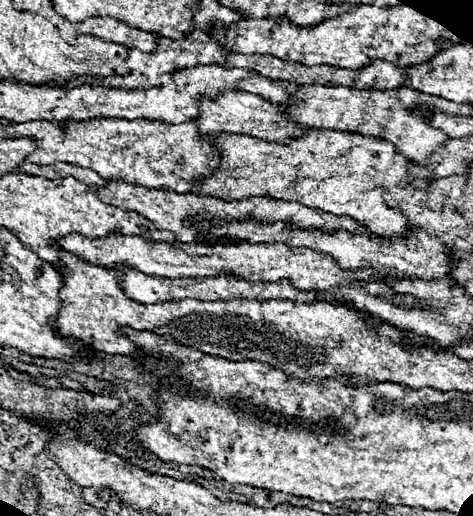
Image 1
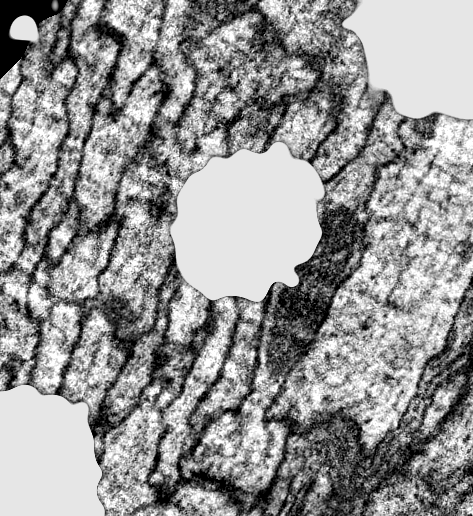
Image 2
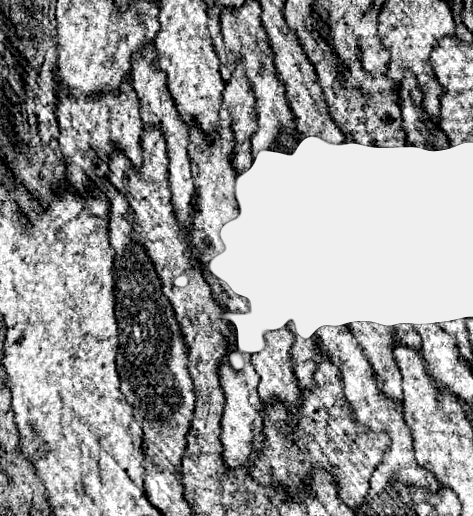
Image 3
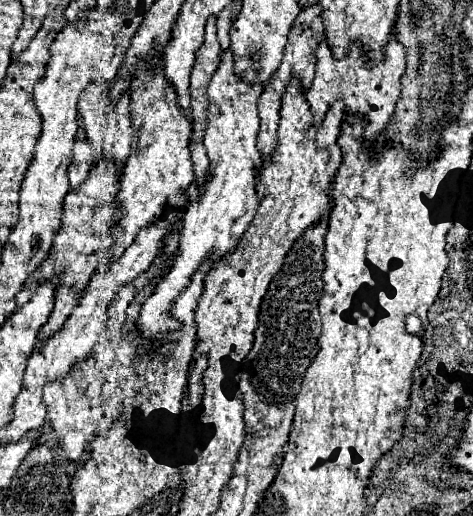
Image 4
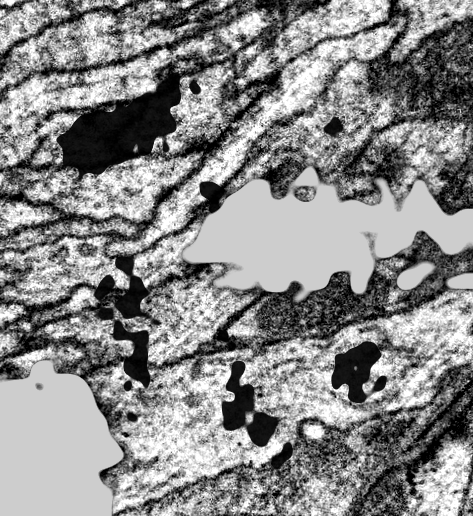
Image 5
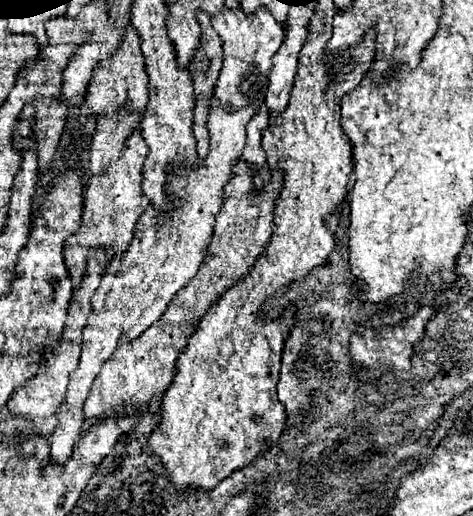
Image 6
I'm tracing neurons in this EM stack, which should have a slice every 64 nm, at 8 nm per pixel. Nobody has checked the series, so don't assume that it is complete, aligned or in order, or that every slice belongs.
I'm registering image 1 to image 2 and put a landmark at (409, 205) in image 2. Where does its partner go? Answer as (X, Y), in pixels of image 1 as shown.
(360, 415)

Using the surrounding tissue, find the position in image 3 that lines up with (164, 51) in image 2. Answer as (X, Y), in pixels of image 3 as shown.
(398, 439)

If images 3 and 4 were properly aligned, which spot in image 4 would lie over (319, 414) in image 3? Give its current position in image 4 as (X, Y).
(112, 381)

